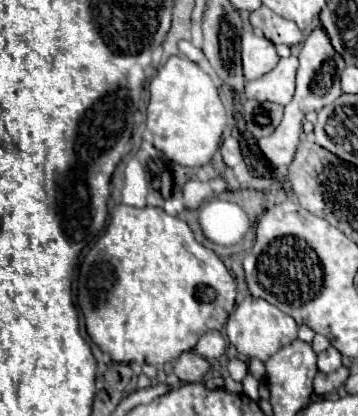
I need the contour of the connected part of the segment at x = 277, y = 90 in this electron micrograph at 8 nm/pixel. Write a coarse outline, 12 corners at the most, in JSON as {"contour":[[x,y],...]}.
{"contour":[[297,58],[257,80],[247,80],[243,96],[289,104],[295,92]]}

